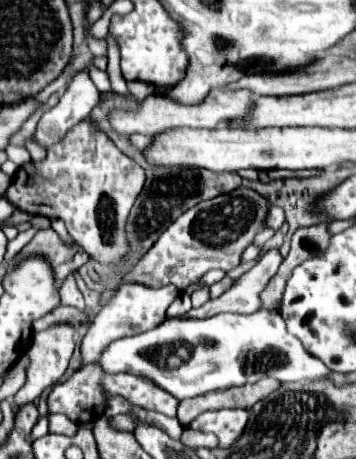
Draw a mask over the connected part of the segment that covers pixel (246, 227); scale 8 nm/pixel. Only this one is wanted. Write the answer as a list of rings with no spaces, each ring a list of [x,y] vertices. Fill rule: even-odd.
[[[235,188],[229,194],[221,194],[213,200],[199,202],[179,216],[153,244],[153,248],[139,260],[139,264],[123,278],[123,282],[141,282],[145,286],[161,288],[175,284],[185,290],[197,282],[201,274],[221,268],[225,272],[241,264],[243,250],[265,228],[269,214],[269,200],[253,188]]]

